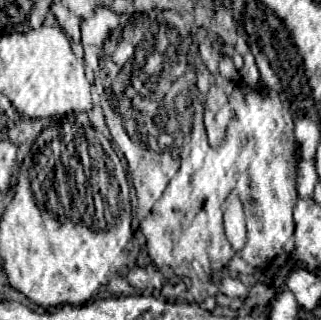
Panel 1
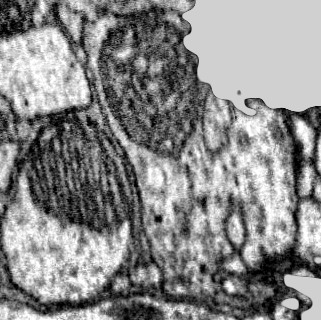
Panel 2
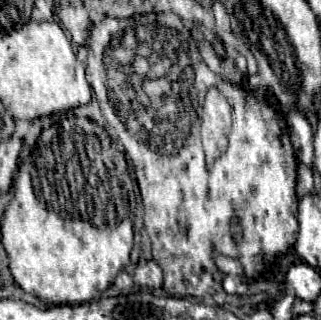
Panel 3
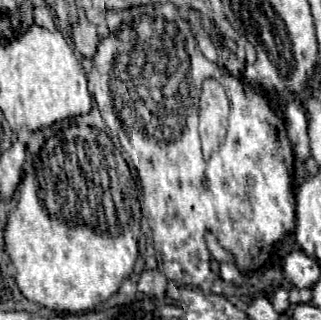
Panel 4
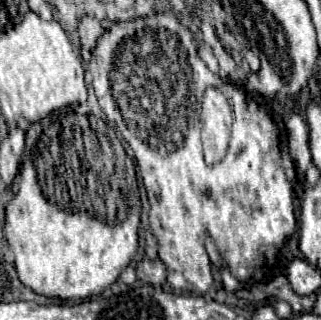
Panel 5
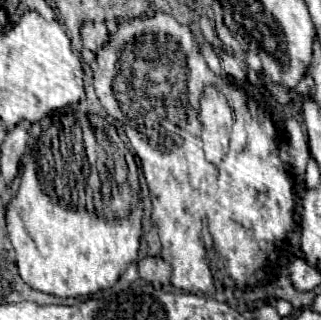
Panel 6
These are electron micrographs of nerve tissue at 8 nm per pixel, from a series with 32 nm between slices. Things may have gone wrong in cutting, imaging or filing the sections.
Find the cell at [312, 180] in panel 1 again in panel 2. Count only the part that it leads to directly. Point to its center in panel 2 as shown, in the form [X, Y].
[307, 173]

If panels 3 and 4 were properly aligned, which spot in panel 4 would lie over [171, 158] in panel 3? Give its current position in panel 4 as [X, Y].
[169, 148]

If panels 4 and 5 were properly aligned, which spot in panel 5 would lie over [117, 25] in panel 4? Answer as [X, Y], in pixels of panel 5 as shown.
[119, 35]

